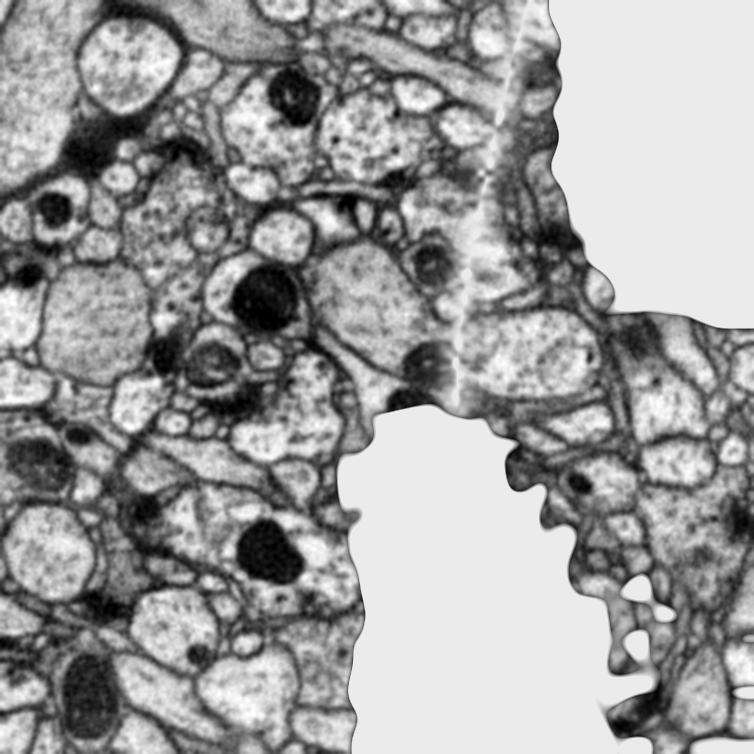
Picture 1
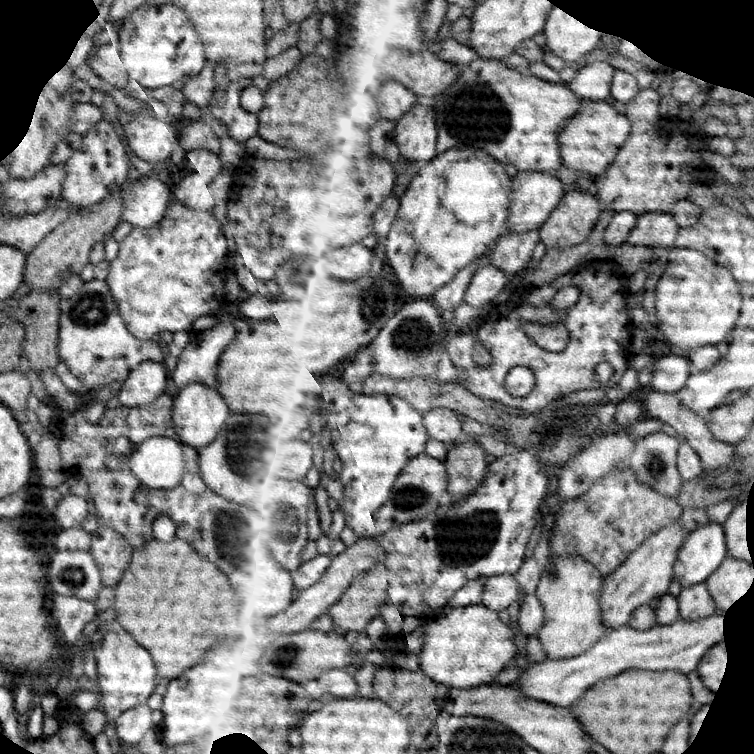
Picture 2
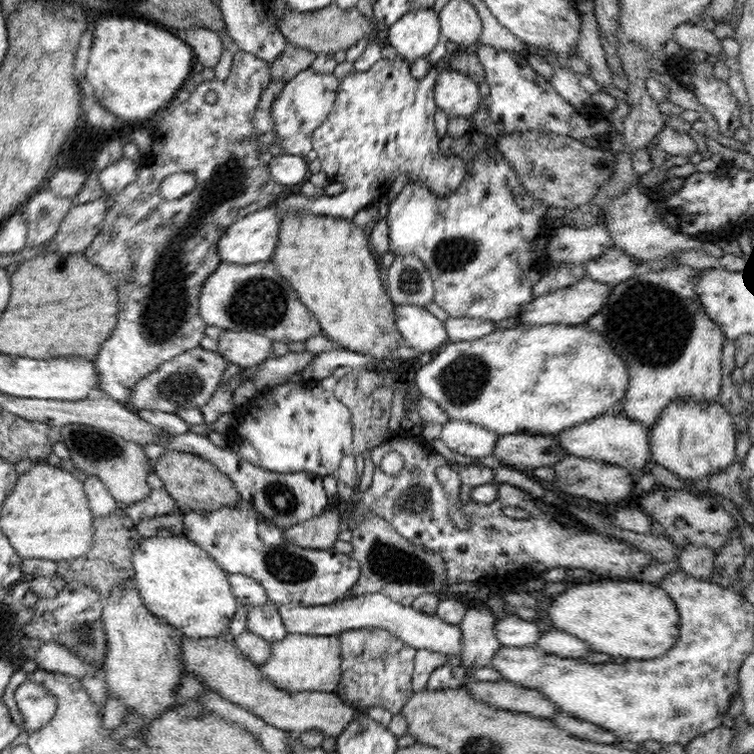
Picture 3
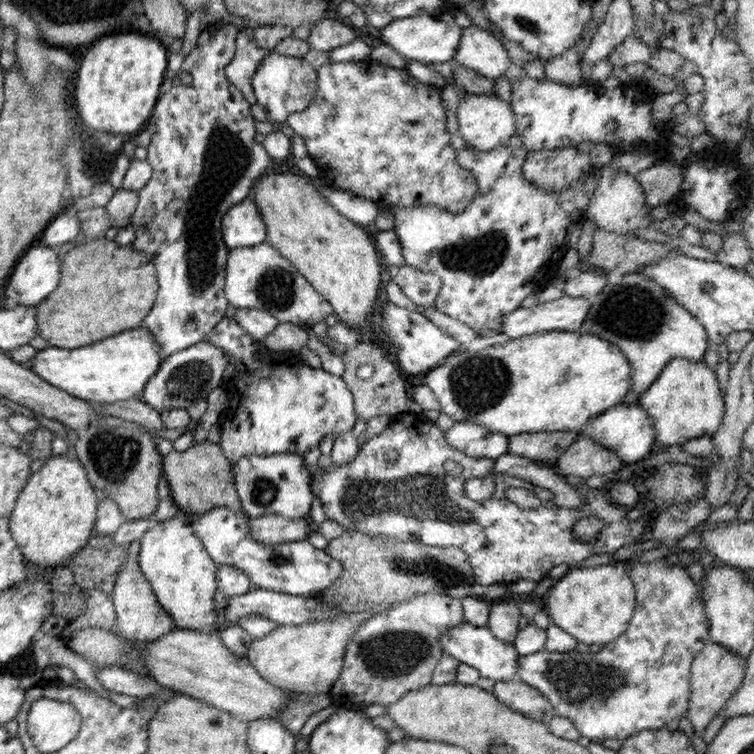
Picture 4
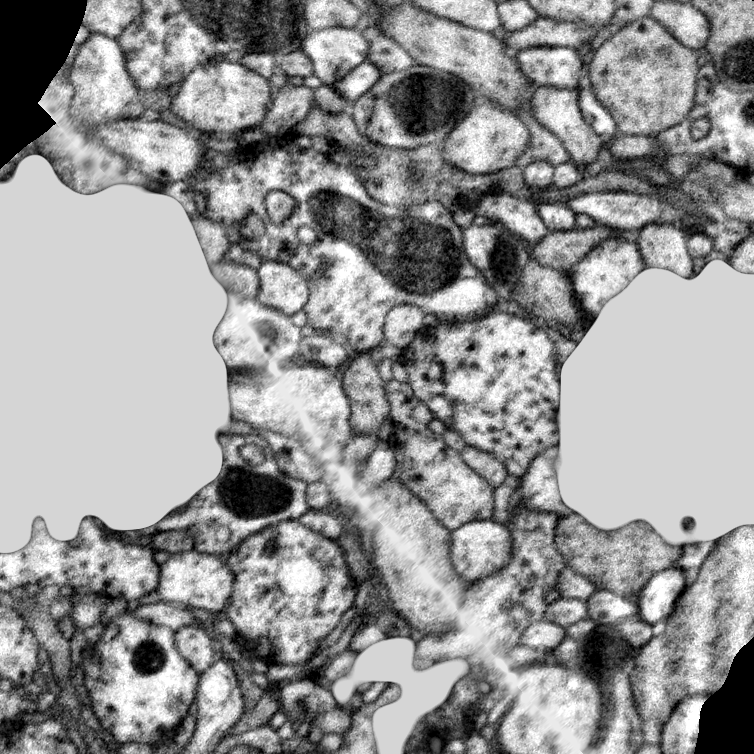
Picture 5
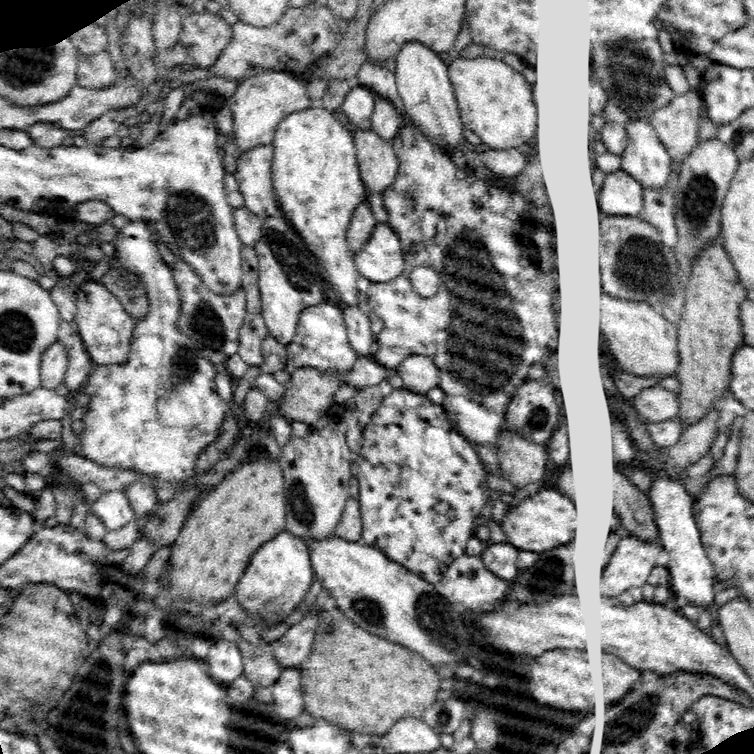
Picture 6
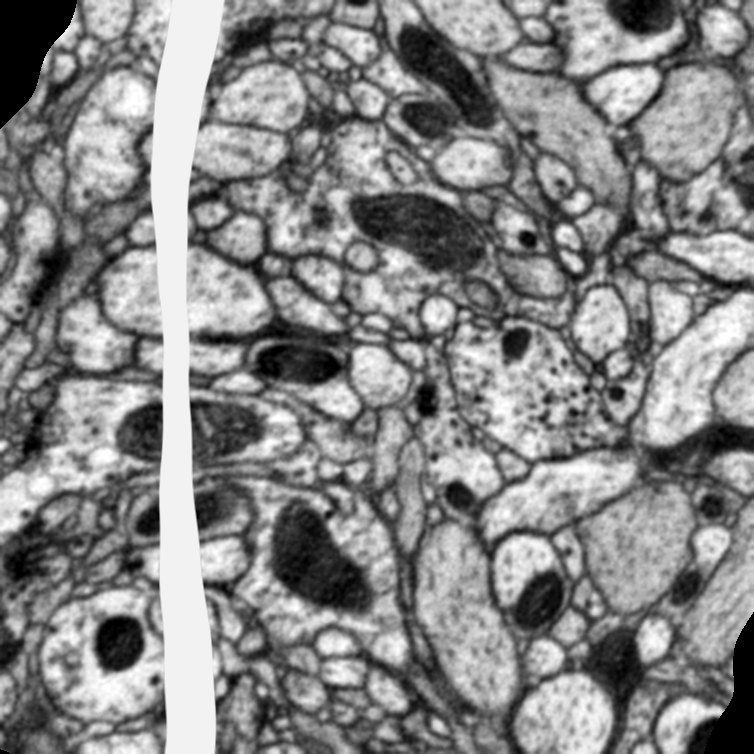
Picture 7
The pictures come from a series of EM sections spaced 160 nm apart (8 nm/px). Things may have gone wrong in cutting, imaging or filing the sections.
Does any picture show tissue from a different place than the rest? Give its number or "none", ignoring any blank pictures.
none

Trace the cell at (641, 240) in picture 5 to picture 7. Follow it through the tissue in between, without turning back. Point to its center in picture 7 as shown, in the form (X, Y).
(669, 312)

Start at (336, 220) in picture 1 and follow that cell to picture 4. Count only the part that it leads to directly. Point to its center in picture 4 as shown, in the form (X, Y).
(377, 136)

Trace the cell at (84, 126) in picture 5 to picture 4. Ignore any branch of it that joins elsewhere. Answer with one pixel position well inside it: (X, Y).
(731, 602)

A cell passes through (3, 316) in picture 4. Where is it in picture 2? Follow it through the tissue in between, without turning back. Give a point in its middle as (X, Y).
(133, 723)

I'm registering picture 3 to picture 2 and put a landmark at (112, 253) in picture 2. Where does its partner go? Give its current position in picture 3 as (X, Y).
(362, 67)

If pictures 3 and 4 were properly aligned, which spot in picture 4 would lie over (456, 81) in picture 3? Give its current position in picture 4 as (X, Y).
(476, 107)

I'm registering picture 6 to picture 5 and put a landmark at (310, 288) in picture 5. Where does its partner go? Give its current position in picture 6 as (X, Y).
(395, 279)

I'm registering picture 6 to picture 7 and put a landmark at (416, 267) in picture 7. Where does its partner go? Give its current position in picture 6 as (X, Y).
(446, 327)

